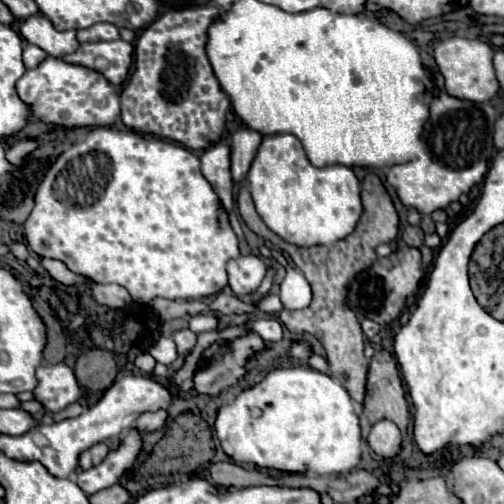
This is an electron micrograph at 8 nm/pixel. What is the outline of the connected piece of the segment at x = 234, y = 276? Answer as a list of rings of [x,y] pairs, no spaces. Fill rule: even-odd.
[[[240,256],[228,262],[228,286],[236,296],[248,296],[258,290],[262,278],[266,276],[266,262],[250,256]]]

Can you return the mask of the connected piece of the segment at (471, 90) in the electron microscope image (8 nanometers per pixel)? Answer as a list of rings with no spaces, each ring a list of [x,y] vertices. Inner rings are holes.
[[[452,36],[436,42],[434,46],[434,60],[438,64],[440,74],[444,76],[444,90],[454,98],[462,98],[470,102],[486,102],[500,88],[494,76],[492,56],[494,56],[494,50],[482,40],[466,40],[466,38]]]

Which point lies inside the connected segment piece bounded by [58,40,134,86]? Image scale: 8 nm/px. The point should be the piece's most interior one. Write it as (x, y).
(112, 59)

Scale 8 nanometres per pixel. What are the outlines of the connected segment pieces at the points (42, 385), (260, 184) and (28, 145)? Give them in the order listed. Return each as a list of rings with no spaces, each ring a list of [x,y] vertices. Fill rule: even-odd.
[[[64,362],[38,366],[36,370],[38,386],[34,388],[34,398],[52,414],[64,410],[68,404],[80,398],[80,386],[72,368]]]
[[[294,134],[262,136],[262,146],[248,170],[248,188],[264,224],[296,246],[334,244],[354,232],[362,214],[354,172],[346,166],[312,166]]]
[[[24,140],[24,142],[16,142],[8,152],[6,152],[6,160],[12,164],[12,166],[18,166],[18,162],[22,162],[22,158],[26,154],[30,154],[30,150],[34,150],[38,144],[32,142],[32,140]]]

